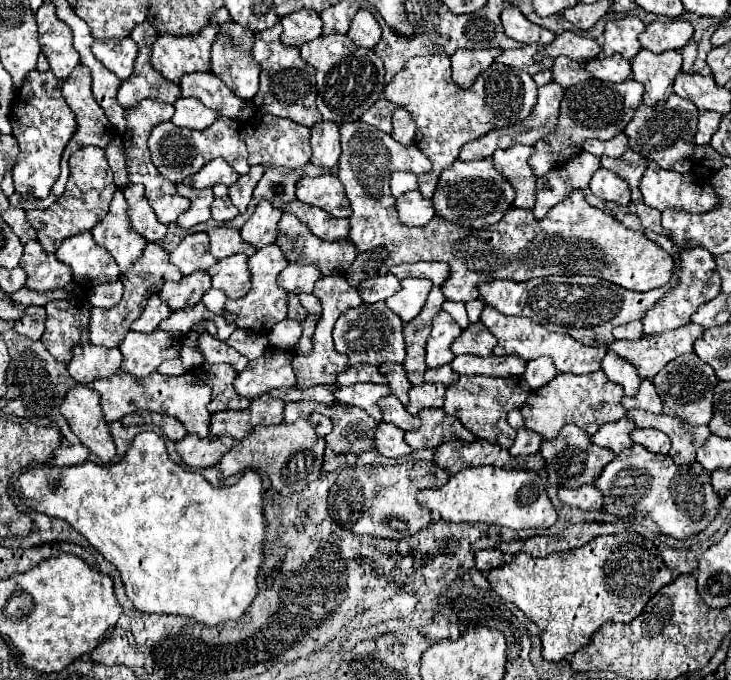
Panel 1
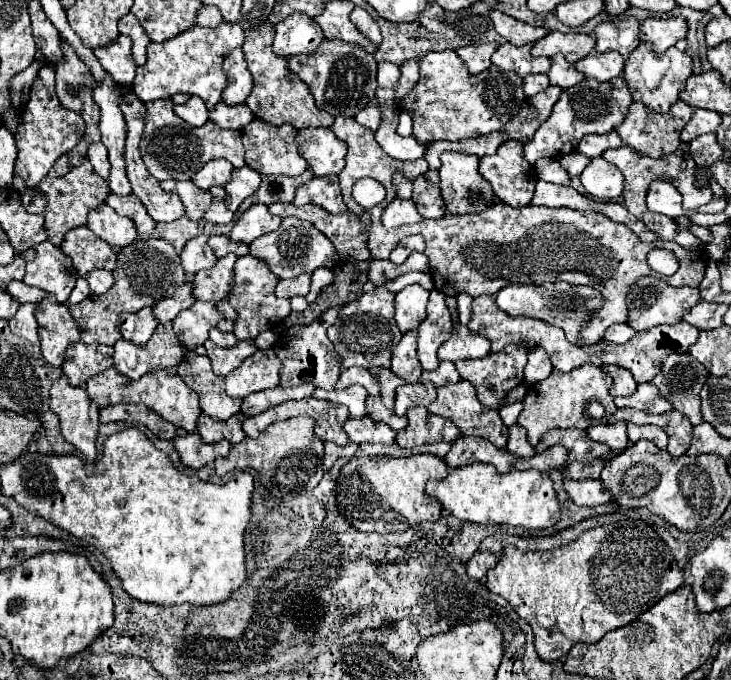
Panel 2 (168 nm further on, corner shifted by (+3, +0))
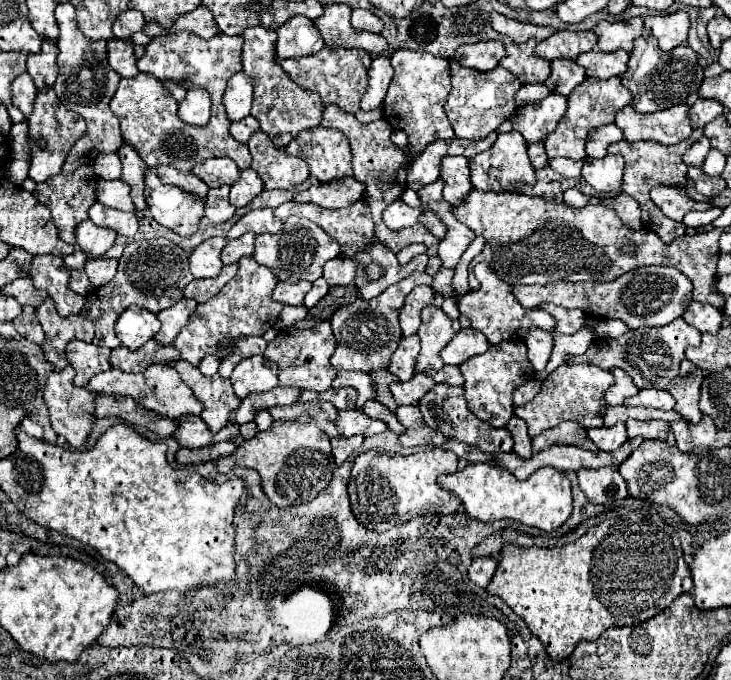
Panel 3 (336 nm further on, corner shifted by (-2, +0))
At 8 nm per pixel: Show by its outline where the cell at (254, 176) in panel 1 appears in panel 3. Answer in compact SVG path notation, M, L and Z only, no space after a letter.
M245 169L245 171L241 171L239 181L231 185L231 203L235 207L245 207L261 191L263 191L261 177L253 169Z

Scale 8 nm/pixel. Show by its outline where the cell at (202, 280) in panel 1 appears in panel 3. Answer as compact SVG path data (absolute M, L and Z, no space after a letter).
M181 299L173 307L159 311L157 317L161 321L161 331L153 339L159 345L171 345L175 341L175 337L179 335L179 331L189 323L189 317L195 311L195 307L197 307L197 303L193 299Z

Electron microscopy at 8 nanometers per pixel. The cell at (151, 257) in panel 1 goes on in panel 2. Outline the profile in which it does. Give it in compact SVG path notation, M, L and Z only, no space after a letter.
M148 239L148 241L136 241L130 247L120 249L118 253L118 267L112 273L114 275L114 287L106 295L90 295L78 305L70 305L70 313L74 315L80 335L84 343L104 343L114 345L120 335L120 315L124 311L134 313L142 307L154 307L158 301L170 297L176 287L180 287L186 281L184 269L180 265L180 257L174 251L174 247L162 239Z

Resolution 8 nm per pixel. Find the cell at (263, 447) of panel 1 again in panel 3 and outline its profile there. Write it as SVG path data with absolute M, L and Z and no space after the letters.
M311 417L295 421L273 421L267 431L243 441L233 455L219 457L217 469L219 473L227 473L235 465L255 469L261 475L263 493L269 497L269 501L277 507L291 507L315 499L315 495L319 495L319 491L325 489L331 481L337 465L333 453L329 451L329 445L329 437L319 431L315 419Z

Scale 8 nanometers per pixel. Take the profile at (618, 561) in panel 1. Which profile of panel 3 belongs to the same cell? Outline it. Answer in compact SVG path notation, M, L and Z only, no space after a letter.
M633 503L631 511L635 513L619 513L601 521L575 543L563 547L503 545L497 573L487 585L487 591L501 597L527 623L531 633L543 641L553 661L569 659L579 641L595 641L611 627L637 625L655 617L671 605L673 599L691 591L693 579L683 561L677 537L677 525L681 523L679 515L659 503Z

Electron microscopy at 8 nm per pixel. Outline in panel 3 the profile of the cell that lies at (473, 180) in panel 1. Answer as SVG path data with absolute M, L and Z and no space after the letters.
M443 157L441 179L445 183L443 195L447 203L457 207L463 201L463 197L473 189L469 181L469 159L467 157Z

